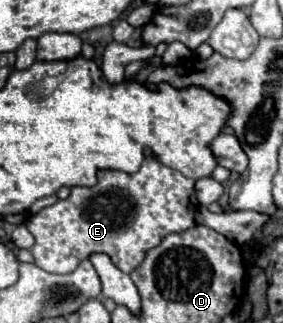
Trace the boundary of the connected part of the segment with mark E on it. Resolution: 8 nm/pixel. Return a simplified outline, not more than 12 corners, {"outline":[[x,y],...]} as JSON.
{"outline":[[151,156],[135,174],[25,220],[35,264],[105,252],[129,274],[195,226],[193,180]]}

